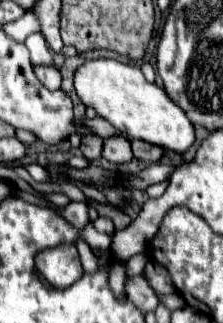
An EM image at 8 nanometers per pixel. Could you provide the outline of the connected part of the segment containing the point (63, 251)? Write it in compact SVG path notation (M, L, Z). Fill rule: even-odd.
M72 242L46 248L36 254L36 268L56 288L68 288L84 276L78 250Z

